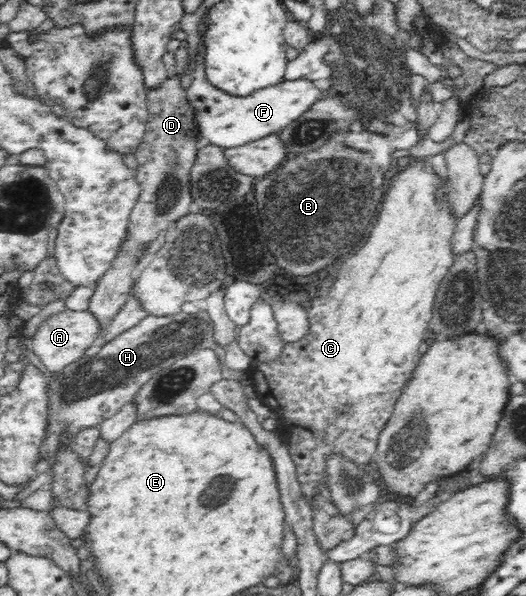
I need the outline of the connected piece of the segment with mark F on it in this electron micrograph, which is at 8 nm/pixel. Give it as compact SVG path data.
M200 43L199 50L192 73L192 83L186 89L186 96L196 111L194 121L196 121L198 137L202 144L209 143L229 149L257 141L261 137L280 132L286 125L301 117L313 103L326 97L326 90L323 91L313 86L313 81L308 79L293 81L284 79L277 85L257 90L247 97L234 96L209 83L204 67L205 46L202 43Z

